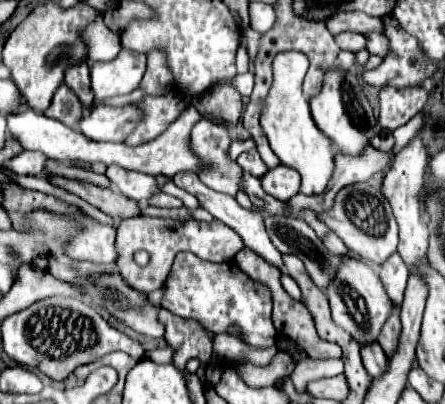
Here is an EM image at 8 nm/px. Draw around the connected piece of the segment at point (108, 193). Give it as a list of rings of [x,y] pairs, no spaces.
[[[50,176],[50,180],[66,190],[78,194],[80,198],[84,198],[86,202],[100,208],[102,212],[106,212],[112,218],[124,220],[124,218],[132,218],[132,216],[140,214],[138,204],[114,188],[100,188],[100,186],[94,186],[88,182],[68,180],[68,178],[60,178],[60,176]]]

